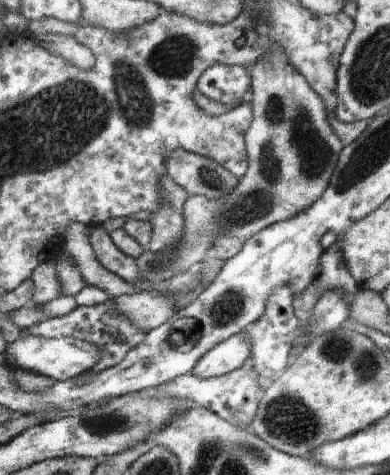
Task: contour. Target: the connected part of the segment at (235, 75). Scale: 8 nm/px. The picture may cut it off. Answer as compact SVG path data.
M214 63L197 80L197 89L210 100L230 107L250 103L253 97L251 75L240 65Z

